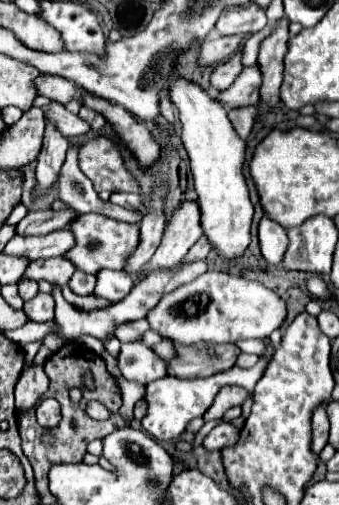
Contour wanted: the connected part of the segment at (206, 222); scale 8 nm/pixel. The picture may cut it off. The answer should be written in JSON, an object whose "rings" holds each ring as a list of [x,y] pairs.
{"rings":[[[176,79],[170,85],[170,99],[178,109],[182,143],[192,165],[204,235],[212,241],[212,245],[224,259],[240,257],[250,243],[250,223],[254,215],[246,177],[242,171],[246,159],[246,141],[240,139],[234,131],[232,123],[226,117],[226,109],[222,109],[222,105],[214,101],[200,85]]]}

